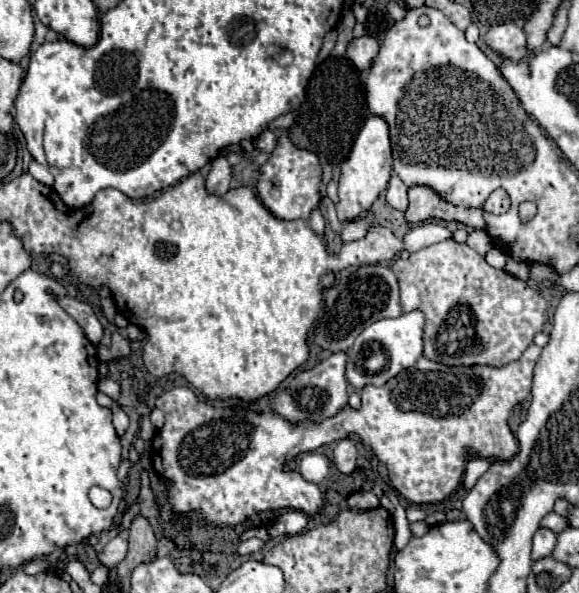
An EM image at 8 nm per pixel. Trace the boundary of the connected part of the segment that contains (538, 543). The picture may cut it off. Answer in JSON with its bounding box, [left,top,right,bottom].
[531,529,557,561]

